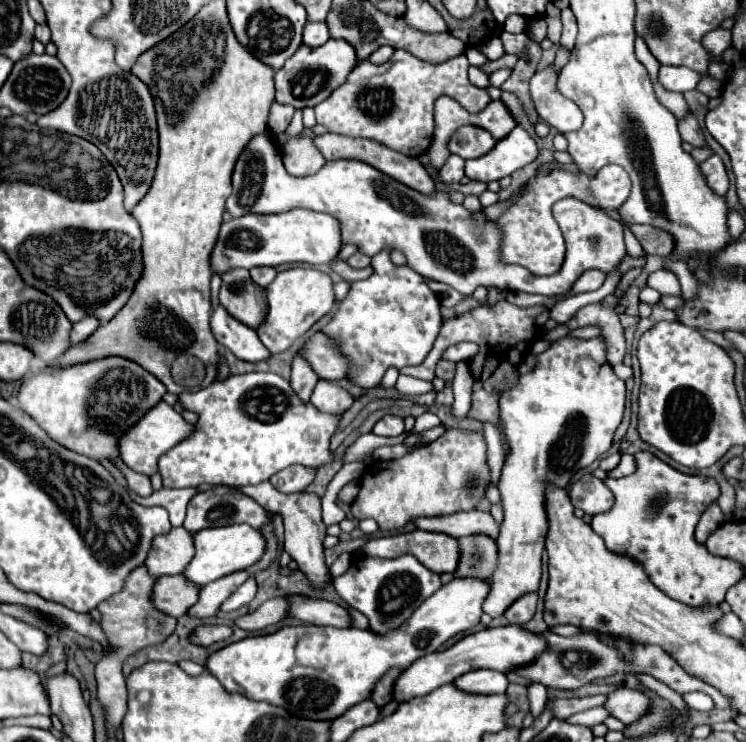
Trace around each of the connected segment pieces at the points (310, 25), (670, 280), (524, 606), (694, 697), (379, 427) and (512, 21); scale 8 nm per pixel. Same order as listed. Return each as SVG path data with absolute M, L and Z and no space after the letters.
M307 22L303 30L303 44L305 46L321 46L329 40L327 24L325 22Z
M655 270L649 274L647 284L655 290L659 290L663 296L681 296L681 286L679 280L673 272L667 270Z
M537 592L525 594L505 610L505 618L509 620L509 624L525 624L533 618L535 606L537 606Z
M691 692L691 694L683 694L683 698L689 708L697 708L697 710L711 710L713 708L713 700L707 694Z
M385 414L373 428L373 434L377 436L399 436L405 432L405 420L395 414Z
M517 14L508 16L503 25L503 30L512 34L523 32L523 28L525 28L525 18L521 18L521 16L517 16Z

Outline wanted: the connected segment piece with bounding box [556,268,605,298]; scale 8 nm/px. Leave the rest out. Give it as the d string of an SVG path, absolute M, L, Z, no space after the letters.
M591 268L591 270L587 270L575 284L573 284L573 288L567 292L567 294L556 296L557 298L568 298L571 296L577 296L577 294L581 294L583 290L589 290L589 292L593 292L593 290L597 290L601 284L605 282L605 272L603 270L597 270L597 268Z

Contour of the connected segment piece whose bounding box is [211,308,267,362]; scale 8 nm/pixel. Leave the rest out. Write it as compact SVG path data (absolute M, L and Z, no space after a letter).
M217 308L213 312L211 330L215 334L215 340L221 346L229 348L239 360L261 362L267 358L267 348L259 340L257 332L231 318L223 308Z

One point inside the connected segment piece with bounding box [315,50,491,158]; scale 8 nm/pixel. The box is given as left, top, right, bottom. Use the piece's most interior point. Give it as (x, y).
(392, 104)

